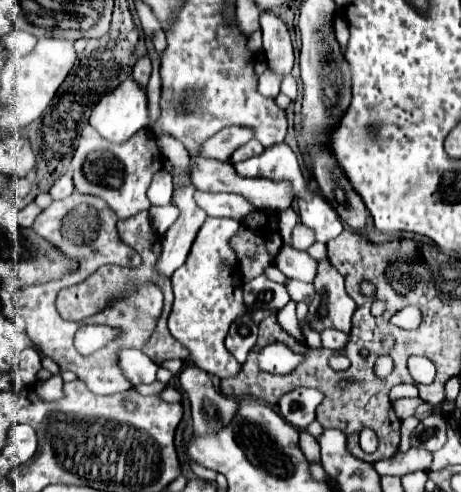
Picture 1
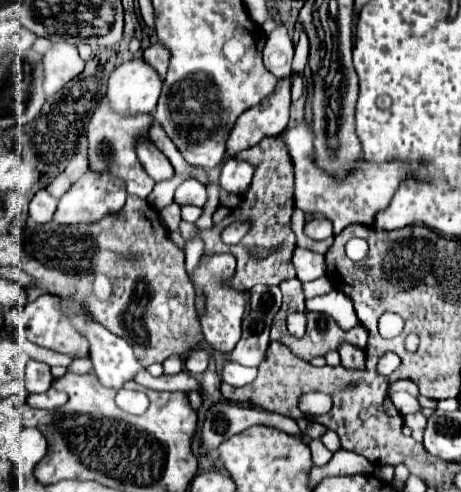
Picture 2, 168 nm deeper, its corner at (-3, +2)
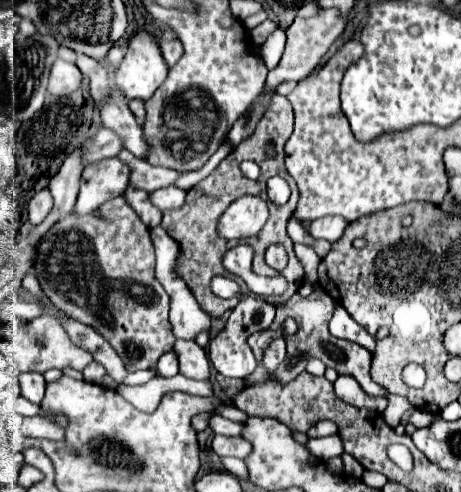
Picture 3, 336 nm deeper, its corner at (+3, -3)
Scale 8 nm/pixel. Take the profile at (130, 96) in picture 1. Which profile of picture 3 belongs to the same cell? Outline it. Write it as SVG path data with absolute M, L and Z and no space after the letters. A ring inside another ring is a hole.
M138 30L128 40L128 52L114 76L114 86L128 98L148 100L166 76L168 66L162 58L158 38L146 30Z

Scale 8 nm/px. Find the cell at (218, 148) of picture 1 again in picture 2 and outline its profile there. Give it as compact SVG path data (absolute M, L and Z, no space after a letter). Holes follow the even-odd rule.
M290 79L278 83L278 91L262 101L258 107L244 111L244 115L234 123L226 151L236 155L244 149L258 145L264 137L276 137L286 129L290 113Z

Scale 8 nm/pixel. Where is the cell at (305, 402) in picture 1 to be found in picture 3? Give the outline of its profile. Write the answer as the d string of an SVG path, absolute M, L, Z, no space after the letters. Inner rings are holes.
M320 420L318 424L314 424L310 430L308 430L308 436L310 438L322 438L322 436L332 436L338 432L338 426L330 420Z

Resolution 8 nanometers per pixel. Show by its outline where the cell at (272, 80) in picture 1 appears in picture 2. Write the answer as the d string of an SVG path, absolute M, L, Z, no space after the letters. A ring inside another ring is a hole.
M278 25L264 47L264 67L276 77L276 79L288 79L290 77L290 65L294 57L294 45L286 33L284 25Z

